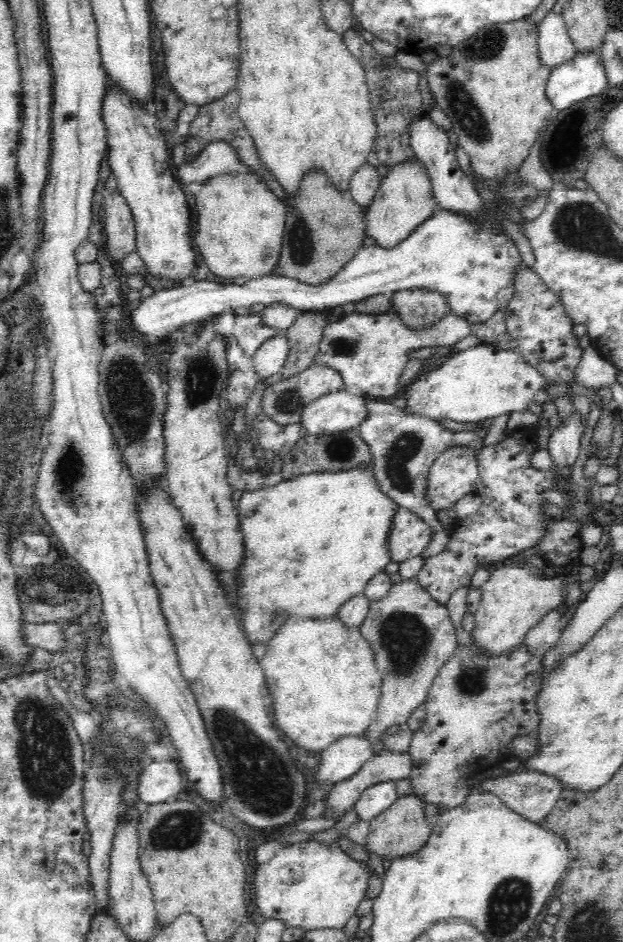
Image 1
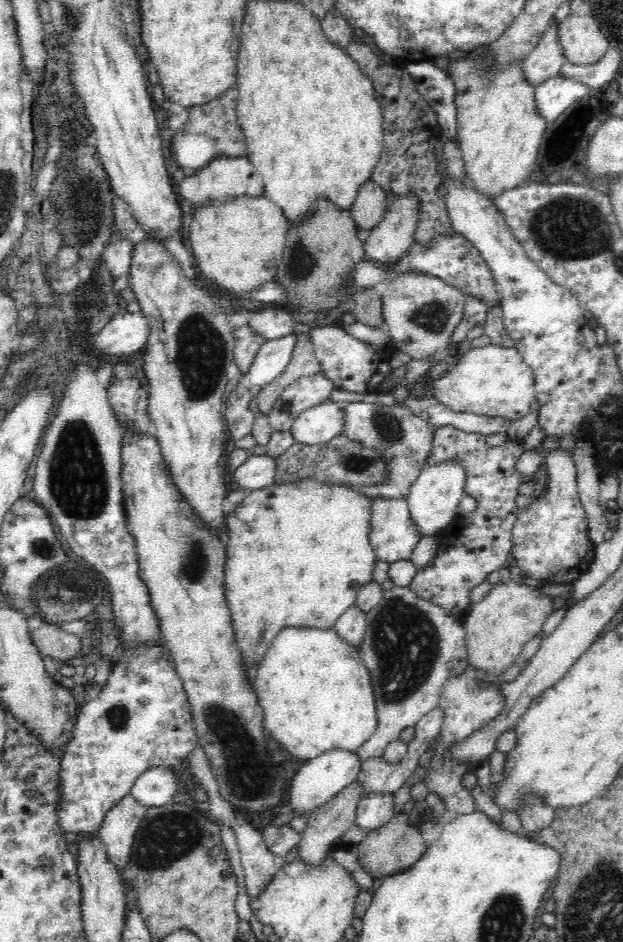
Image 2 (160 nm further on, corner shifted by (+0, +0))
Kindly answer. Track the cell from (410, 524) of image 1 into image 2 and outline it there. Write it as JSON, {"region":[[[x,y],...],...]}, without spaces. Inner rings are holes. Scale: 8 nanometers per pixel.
{"region":[[[373,499],[370,523],[372,549],[378,561],[388,564],[410,559],[414,547],[422,538],[418,523],[412,521],[407,501]]]}

